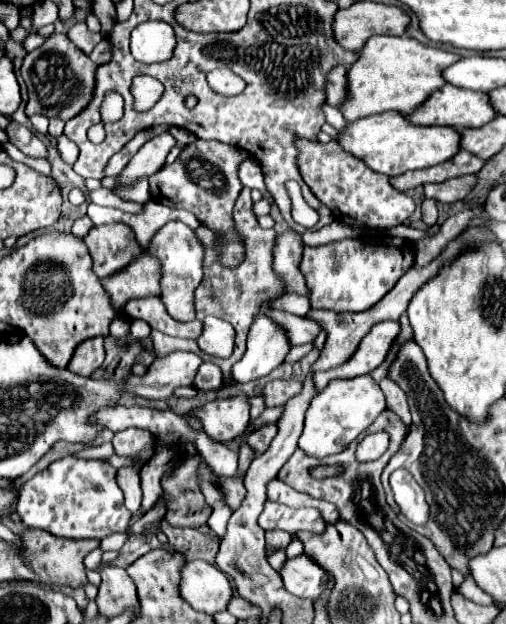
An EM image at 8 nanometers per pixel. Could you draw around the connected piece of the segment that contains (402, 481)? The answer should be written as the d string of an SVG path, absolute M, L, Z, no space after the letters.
M398 469L390 477L390 487L400 511L408 517L408 521L414 525L424 525L428 521L428 503L424 499L422 487L414 481L414 477L406 469Z

